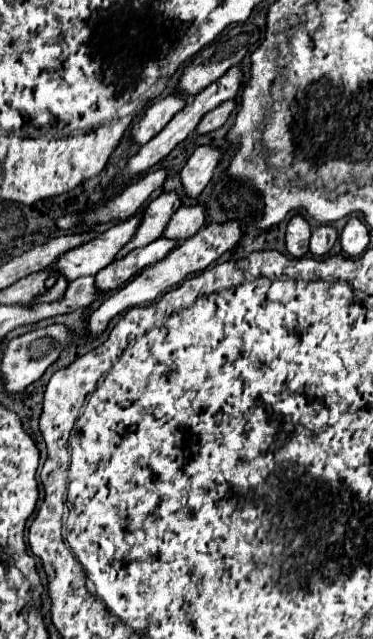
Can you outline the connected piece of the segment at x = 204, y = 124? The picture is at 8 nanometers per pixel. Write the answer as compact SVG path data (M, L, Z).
M224 101L224 103L220 103L218 107L214 107L212 111L208 111L202 119L200 119L200 123L196 125L196 135L206 135L206 133L210 133L210 131L216 131L218 127L222 127L224 123L226 123L226 119L228 119L228 115L234 111L234 107L236 107L236 103L234 101Z

